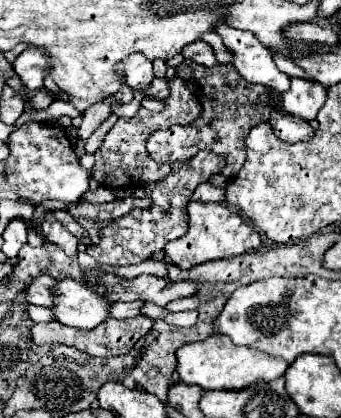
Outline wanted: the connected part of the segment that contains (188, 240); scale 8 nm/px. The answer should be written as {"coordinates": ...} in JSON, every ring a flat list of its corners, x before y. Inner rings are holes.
{"coordinates":[[189,202,187,204,187,214,189,214,189,226,187,232,165,244,165,256,179,268,193,268,197,264,209,262,209,260,219,260,219,258,233,258,251,250,257,250,261,244,259,232,247,224,237,212,233,212,227,204,205,204,205,202]]}

